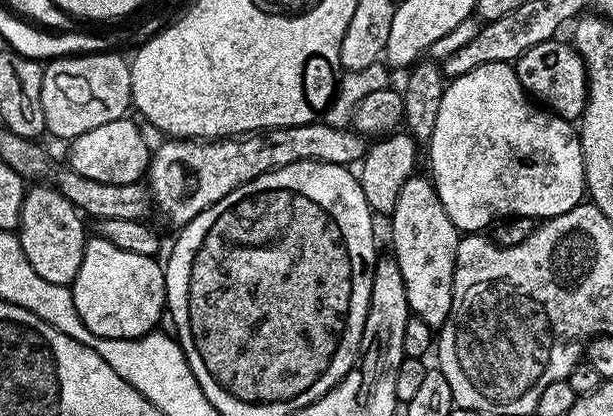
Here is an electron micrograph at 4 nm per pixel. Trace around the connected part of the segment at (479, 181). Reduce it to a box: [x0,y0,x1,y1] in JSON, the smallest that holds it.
[428,62,586,232]

